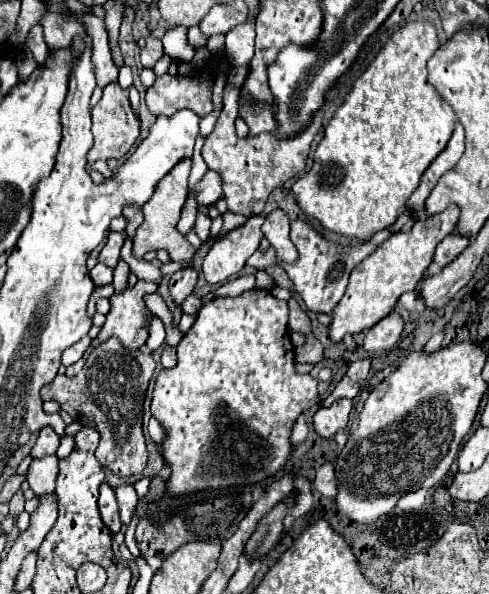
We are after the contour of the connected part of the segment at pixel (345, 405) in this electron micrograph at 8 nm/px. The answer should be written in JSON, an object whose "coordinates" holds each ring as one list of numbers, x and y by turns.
{"coordinates":[[335,400,329,408,319,408,313,416,315,430,323,438,333,438,335,432,343,430,349,422,349,412,351,412,353,400]]}

